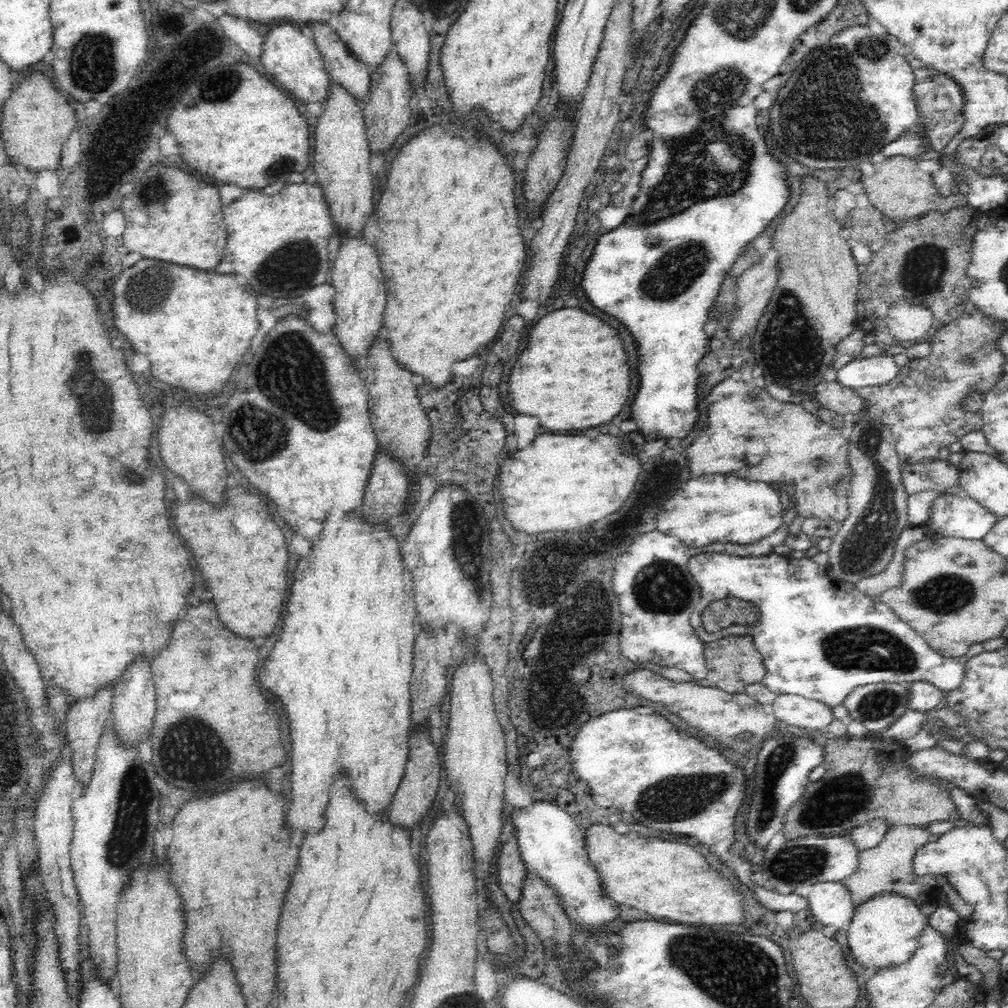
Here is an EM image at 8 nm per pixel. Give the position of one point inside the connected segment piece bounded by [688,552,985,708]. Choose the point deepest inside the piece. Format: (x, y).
(820, 637)

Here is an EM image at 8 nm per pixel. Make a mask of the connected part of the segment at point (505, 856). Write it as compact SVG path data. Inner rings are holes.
M515 833L500 848L497 858L497 882L500 890L510 900L516 903L522 896L524 882L528 879L529 870L520 855L518 835Z

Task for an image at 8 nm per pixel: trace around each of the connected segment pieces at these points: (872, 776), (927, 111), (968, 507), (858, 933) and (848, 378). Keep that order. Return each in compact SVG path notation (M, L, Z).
M872 734L865 738L825 736L826 773L818 782L809 782L802 796L788 809L784 834L789 839L813 834L848 837L864 821L873 818L884 818L890 826L956 822L960 813L951 790L916 774L918 771L909 759L911 754L901 741L884 741Z
M936 73L932 78L926 77L925 80L922 79L922 82L913 85L913 93L915 94L916 106L920 110L920 117L916 127L908 130L908 133L904 135L909 135L920 129L930 139L930 145L934 146L935 150L942 151L950 139L960 132L966 122L964 89L960 87L960 83L952 75Z
M942 493L928 512L930 534L966 540L983 539L1000 519L967 495Z
M885 890L874 893L855 907L855 913L847 929L850 954L860 966L875 968L907 961L917 949L919 938L929 924L929 918L920 912L921 905L910 897Z
M883 353L873 357L853 358L842 370L838 369L838 382L850 388L882 386L888 384L899 373L892 355Z

